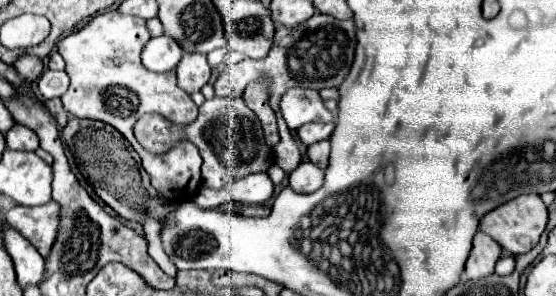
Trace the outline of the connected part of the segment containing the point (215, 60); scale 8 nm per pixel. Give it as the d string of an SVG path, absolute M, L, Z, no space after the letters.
M225 37L225 45L223 45L223 47L217 47L217 49L213 49L213 51L207 53L208 63L211 64L212 67L211 77L208 81L211 87L213 87L215 81L219 79L221 71L223 71L225 67L231 67L231 65L233 65L233 53L241 52L233 51L230 48L229 43L227 43L227 37Z

